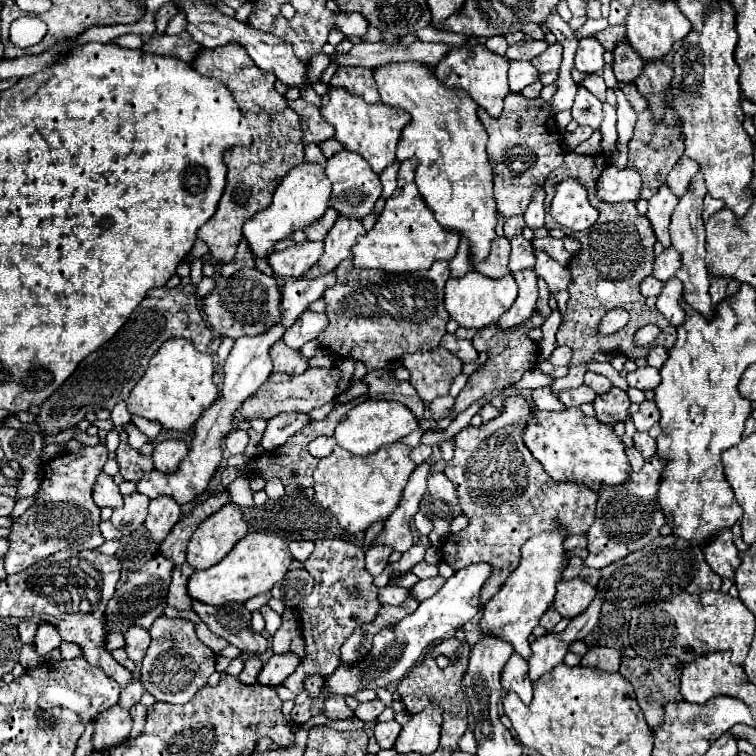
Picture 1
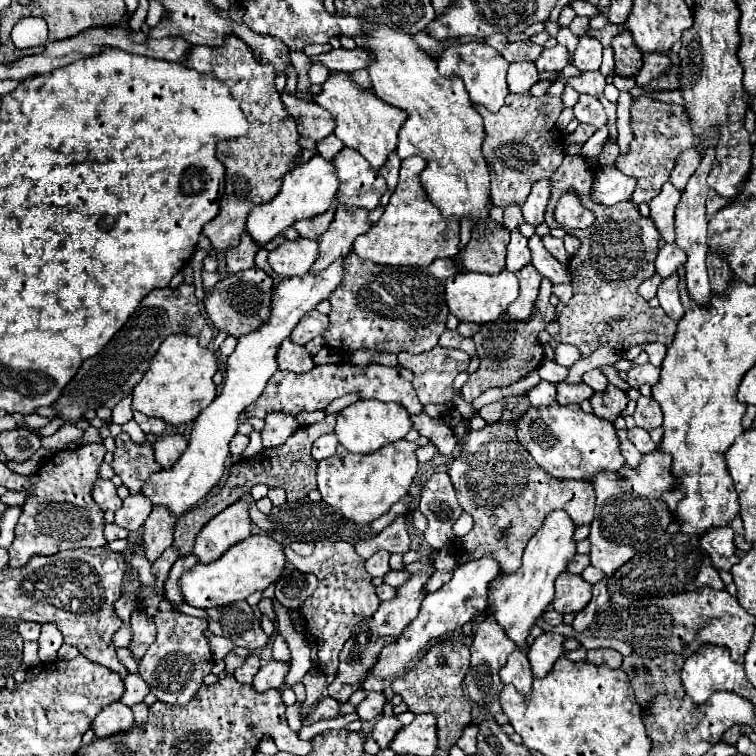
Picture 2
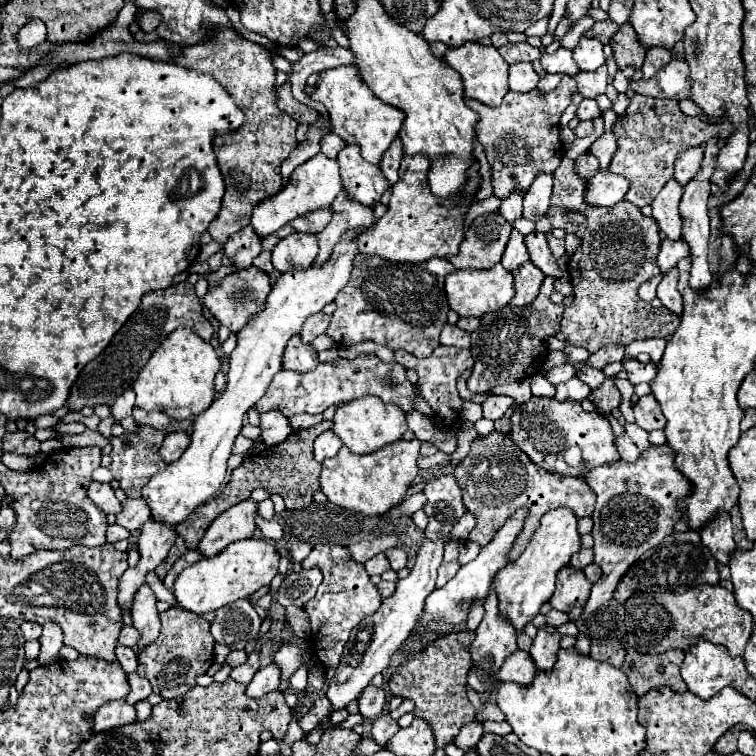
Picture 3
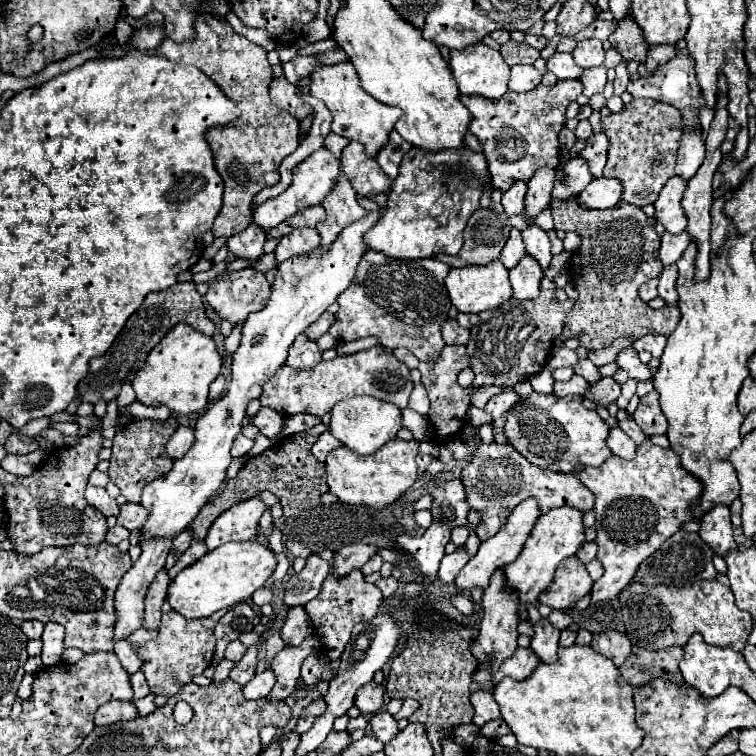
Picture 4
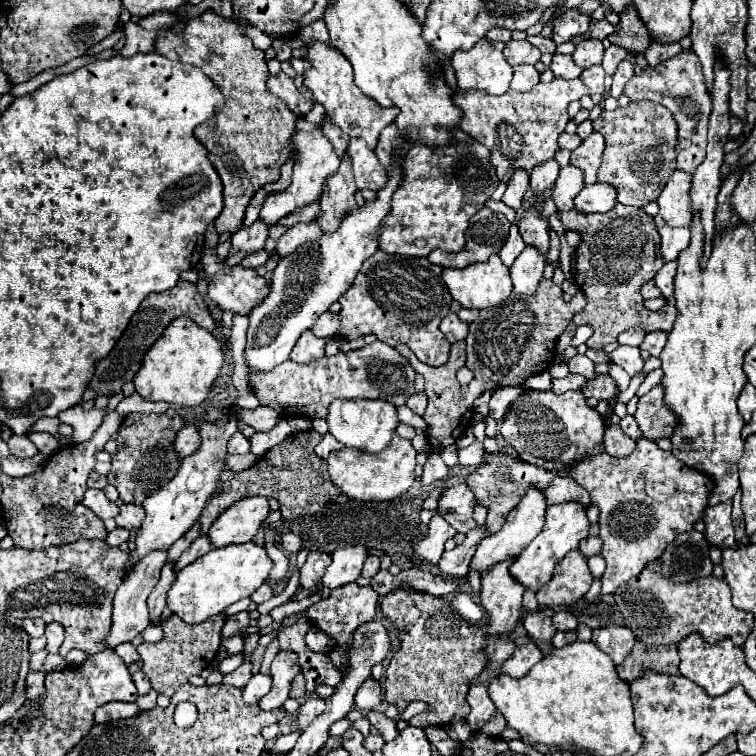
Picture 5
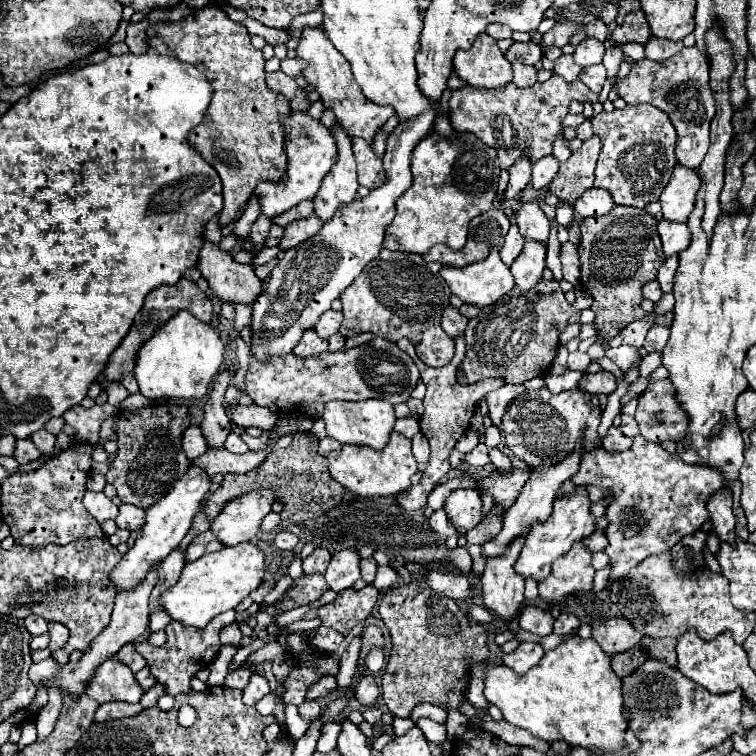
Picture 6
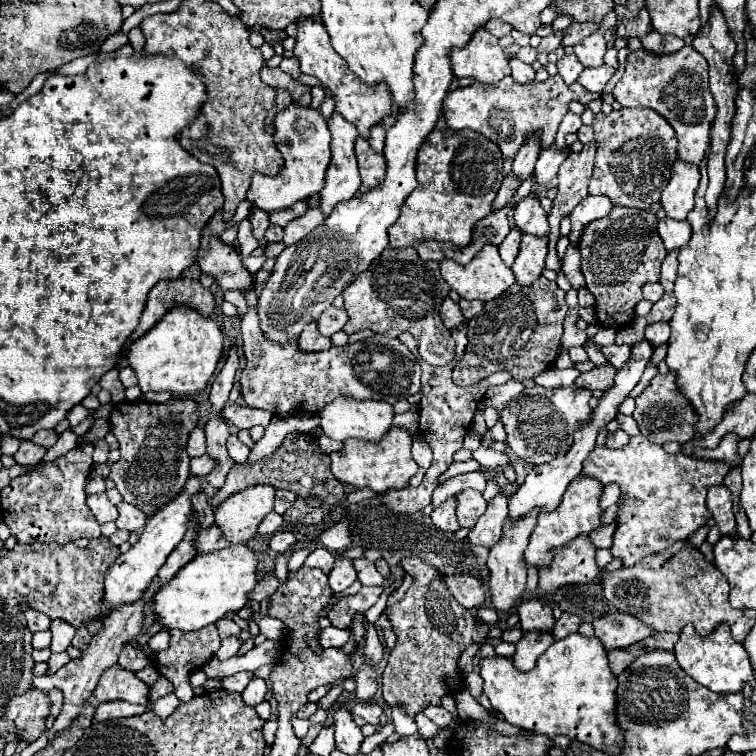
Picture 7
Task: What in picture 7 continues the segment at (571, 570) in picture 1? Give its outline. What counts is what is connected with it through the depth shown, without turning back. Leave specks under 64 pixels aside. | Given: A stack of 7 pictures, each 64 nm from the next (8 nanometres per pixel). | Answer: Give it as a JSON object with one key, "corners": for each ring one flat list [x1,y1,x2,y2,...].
{"corners":[[616,520,610,522,608,526,598,526,590,532,590,540,594,542,596,548,610,548,612,546,612,536,616,532]]}

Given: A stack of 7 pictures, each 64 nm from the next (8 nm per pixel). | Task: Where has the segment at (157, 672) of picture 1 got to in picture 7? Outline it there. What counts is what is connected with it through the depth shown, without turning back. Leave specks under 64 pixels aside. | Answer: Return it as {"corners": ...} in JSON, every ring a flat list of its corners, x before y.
{"corners":[[210,624,208,628,200,628,196,632,170,632,170,648,156,652,154,658,158,672,174,684,174,694,178,696,180,702,190,702,194,698,194,690,190,688,188,676,192,670,202,668,218,648,220,648,220,636,214,624]]}

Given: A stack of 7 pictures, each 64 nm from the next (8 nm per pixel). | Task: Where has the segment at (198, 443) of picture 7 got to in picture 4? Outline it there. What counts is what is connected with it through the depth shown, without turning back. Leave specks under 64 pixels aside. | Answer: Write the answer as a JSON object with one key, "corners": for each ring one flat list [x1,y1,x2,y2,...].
{"corners":[[180,426,176,432,174,432,174,436,172,436,172,440,168,442,168,446,166,446,166,452,168,452,168,456,174,456,174,460,176,458,182,458,190,448,192,448,192,444,194,444,194,430,190,428,190,426]]}

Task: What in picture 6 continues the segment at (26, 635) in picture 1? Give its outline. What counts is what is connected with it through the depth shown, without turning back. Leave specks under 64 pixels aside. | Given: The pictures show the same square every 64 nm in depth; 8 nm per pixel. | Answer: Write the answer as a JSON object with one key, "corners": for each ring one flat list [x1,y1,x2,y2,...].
{"corners":[[26,616,26,628,32,636,40,636,40,634,46,634,48,632,48,622,40,616]]}

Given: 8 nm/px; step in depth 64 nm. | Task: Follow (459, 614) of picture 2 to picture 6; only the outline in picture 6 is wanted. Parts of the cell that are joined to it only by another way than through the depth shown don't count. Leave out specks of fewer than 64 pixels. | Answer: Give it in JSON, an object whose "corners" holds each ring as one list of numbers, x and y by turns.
{"corners":[[578,440,576,446,574,446,574,450,572,450,572,454,568,454,564,460,560,460,560,462,556,462,556,464,552,464,552,466,534,468,534,472,530,474,528,482,526,482,524,488,520,490,520,496,518,496,516,502,506,510,504,528,502,528,500,536,496,536,496,540,492,540,492,542,488,542,488,544,482,546,486,558,504,552,504,548,506,548,516,536,520,536,522,532,528,532,532,524,544,522,544,520,552,514,552,504,554,504,554,500,558,498,558,490,560,490,560,486,562,486,566,480,570,480,570,478,576,474,576,470,580,468,582,454,584,454,584,444,582,444,582,440]]}

